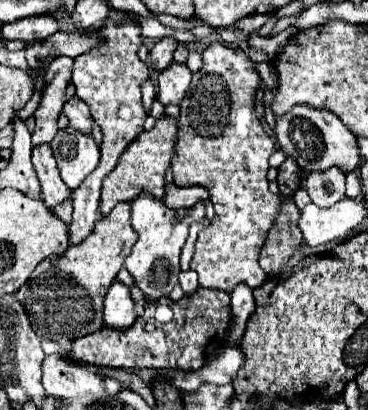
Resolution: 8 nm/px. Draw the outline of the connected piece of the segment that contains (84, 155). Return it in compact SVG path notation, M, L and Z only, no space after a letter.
M59 129L57 137L51 141L51 149L57 159L61 179L69 189L77 189L99 165L99 147L91 135L77 133L73 129Z

